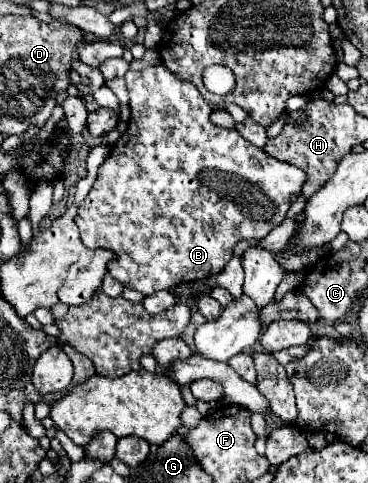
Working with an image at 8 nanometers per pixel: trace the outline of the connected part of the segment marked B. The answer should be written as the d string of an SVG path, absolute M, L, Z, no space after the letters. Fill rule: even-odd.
M162 63L148 67L144 71L128 71L126 73L126 85L130 91L130 121L128 121L128 129L120 135L120 139L114 143L110 155L106 157L106 161L100 165L98 169L98 179L94 181L92 191L88 193L88 197L84 199L84 203L78 209L78 215L74 219L78 231L80 231L80 239L88 249L108 249L112 251L116 257L108 263L108 273L120 281L126 289L134 289L140 291L144 295L152 295L160 289L172 289L184 283L192 283L192 281L204 281L212 275L218 275L228 261L232 259L232 251L236 247L236 243L240 241L256 241L266 237L274 227L278 227L286 215L290 205L296 201L296 197L302 191L302 185L306 183L306 173L290 163L278 161L270 155L266 155L262 149L250 145L236 129L224 129L218 127L210 121L212 115L212 107L202 99L202 95L198 93L198 89L194 85L190 85L190 81L182 81L178 79L174 73L170 73L170 69L166 69Z

